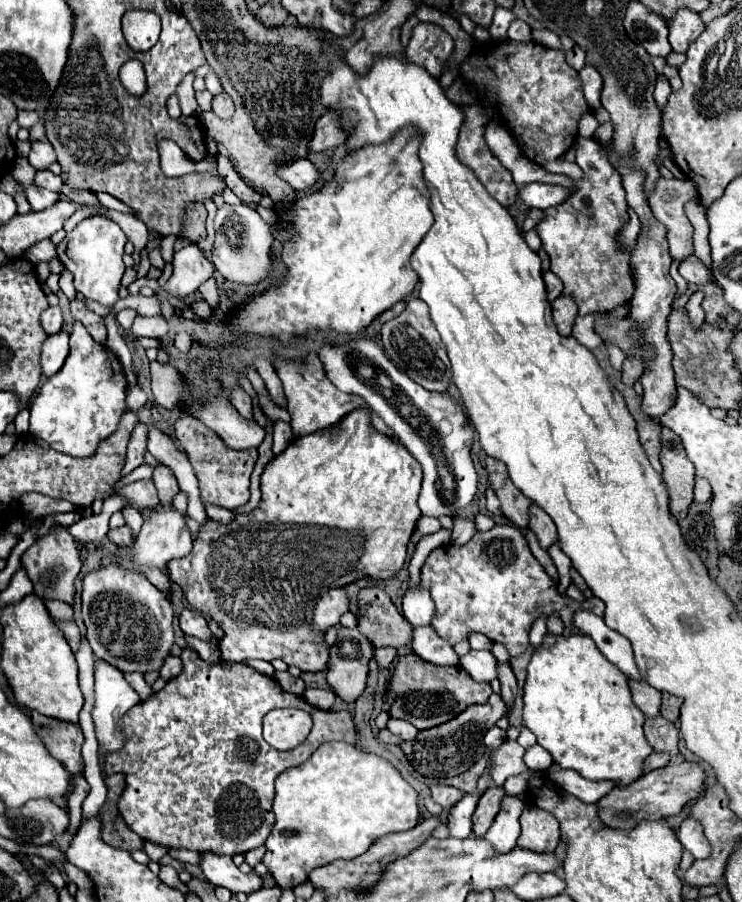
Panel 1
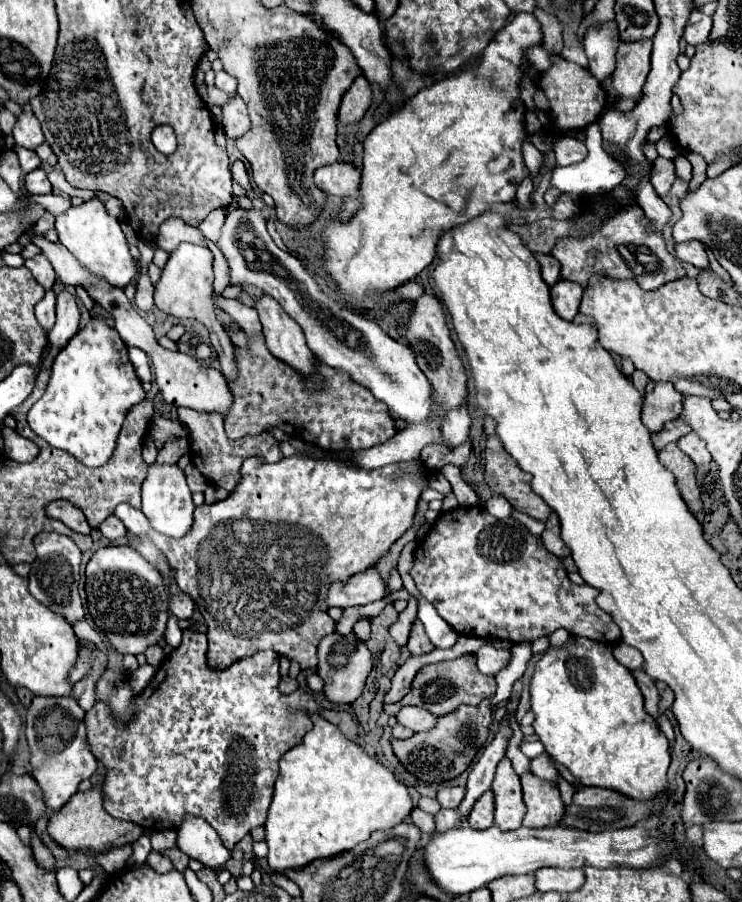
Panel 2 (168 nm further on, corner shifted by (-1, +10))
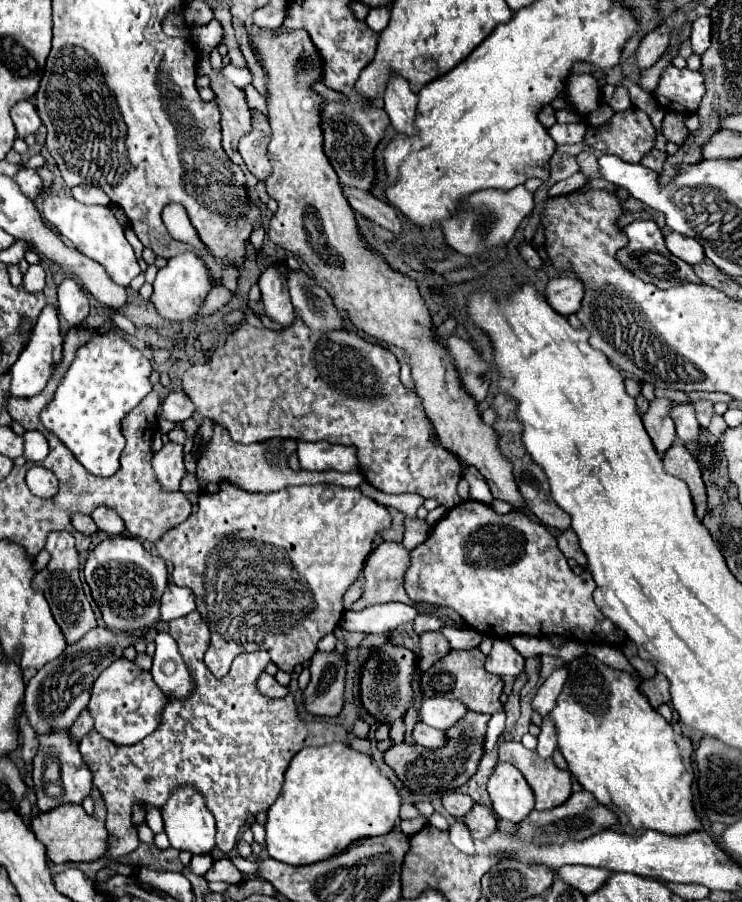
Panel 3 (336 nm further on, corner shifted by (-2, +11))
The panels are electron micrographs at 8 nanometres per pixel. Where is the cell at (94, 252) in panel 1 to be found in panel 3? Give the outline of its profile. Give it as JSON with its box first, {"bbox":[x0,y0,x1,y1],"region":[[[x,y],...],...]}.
{"bbox":[43,196,141,288],"region":[[[47,196],[43,202],[43,214],[57,228],[61,236],[65,236],[77,246],[81,254],[99,262],[115,284],[127,288],[129,282],[141,272],[135,252],[127,242],[127,238],[123,236],[121,224],[117,222],[117,218],[111,214],[107,206],[87,206],[71,196]]]}

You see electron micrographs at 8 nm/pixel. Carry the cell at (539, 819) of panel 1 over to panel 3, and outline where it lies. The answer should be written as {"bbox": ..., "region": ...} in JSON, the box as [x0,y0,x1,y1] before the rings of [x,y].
{"bbox":[497,742,571,810],"region":[[[501,742],[497,762],[509,762],[521,770],[535,792],[535,810],[549,810],[571,796],[571,772],[543,760],[535,750],[525,750],[521,742]]]}

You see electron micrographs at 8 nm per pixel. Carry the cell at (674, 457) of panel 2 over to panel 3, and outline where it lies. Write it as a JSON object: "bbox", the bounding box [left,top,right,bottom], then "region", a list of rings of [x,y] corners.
{"bbox":[663,444,707,520],"region":[[[673,444],[665,454],[663,454],[663,466],[667,474],[673,474],[681,480],[687,482],[693,502],[695,502],[695,512],[697,518],[701,520],[707,512],[707,496],[705,496],[705,484],[701,480],[701,470],[695,458],[687,452],[683,444]]]}

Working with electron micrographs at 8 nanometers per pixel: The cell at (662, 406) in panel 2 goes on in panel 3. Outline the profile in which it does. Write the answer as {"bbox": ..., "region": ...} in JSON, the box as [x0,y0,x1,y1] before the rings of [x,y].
{"bbox":[643,398,677,454],"region":[[[655,398],[649,406],[649,410],[643,416],[643,426],[645,426],[647,434],[651,436],[651,440],[655,444],[655,450],[659,454],[665,454],[677,438],[673,420],[669,416],[671,404],[673,402],[667,400],[667,398]]]}

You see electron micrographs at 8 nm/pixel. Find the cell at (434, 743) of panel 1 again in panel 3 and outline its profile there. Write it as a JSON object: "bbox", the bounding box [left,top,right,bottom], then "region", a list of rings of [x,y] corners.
{"bbox":[385,712,489,796],"region":[[[467,712],[455,726],[447,730],[447,746],[443,748],[423,748],[423,746],[409,746],[409,744],[395,744],[385,752],[385,764],[389,764],[397,778],[403,782],[403,786],[421,796],[429,794],[445,794],[453,792],[455,788],[461,788],[469,782],[469,778],[475,774],[477,764],[483,756],[483,738],[489,722],[489,714],[481,712]]]}

